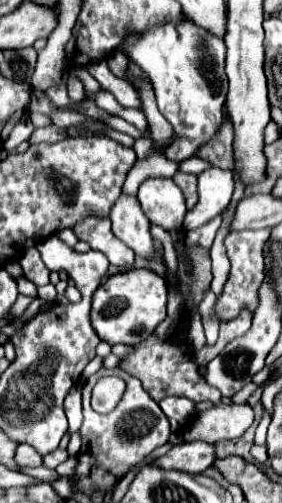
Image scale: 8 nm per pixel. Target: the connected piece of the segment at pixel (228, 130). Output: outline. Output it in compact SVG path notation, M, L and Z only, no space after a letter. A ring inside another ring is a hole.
M224 123L222 129L198 151L200 159L210 161L214 167L232 169L232 123Z

